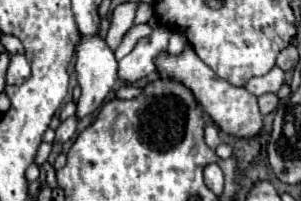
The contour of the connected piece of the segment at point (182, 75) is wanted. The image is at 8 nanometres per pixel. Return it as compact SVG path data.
M190 46L184 48L182 56L166 56L160 54L156 58L156 68L158 72L166 72L170 78L176 78L180 82L184 82L186 88L190 88L198 100L198 104L204 108L204 112L212 118L212 122L226 134L234 136L234 138L254 138L262 132L262 114L258 110L258 98L254 94L250 94L246 88L238 88L232 86L230 82L218 78L196 54Z

